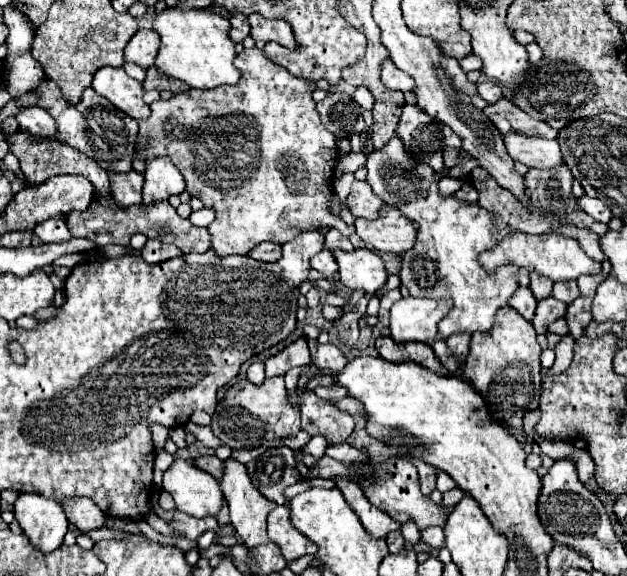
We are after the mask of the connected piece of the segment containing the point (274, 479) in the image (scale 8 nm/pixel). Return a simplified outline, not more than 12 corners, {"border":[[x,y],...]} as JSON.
{"border":[[290,447],[246,463],[254,487],[276,505],[300,481]]}

